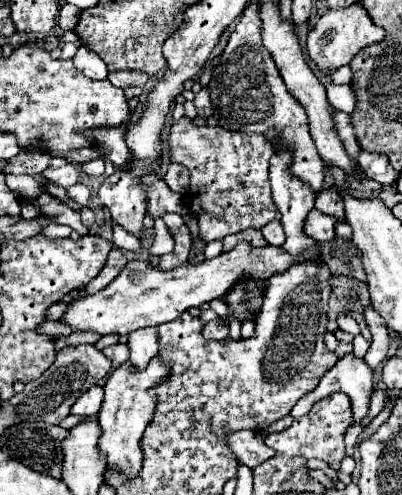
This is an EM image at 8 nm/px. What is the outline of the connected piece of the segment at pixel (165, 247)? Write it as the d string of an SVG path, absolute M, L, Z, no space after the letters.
M155 219L155 241L149 248L152 256L161 256L170 253L174 249L174 241L170 233L167 233L167 225L163 225L161 219Z

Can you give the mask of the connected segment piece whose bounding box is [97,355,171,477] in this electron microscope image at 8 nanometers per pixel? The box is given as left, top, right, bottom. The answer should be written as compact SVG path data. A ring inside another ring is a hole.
M157 355L151 359L147 369L139 373L133 369L133 365L129 365L129 361L119 365L105 383L105 401L97 415L103 429L103 435L99 439L99 449L105 451L109 467L119 469L123 475L133 477L141 469L143 453L139 449L139 441L147 423L153 419L153 413L155 413L155 405L157 405L155 387L165 383L169 375L171 375L169 365Z

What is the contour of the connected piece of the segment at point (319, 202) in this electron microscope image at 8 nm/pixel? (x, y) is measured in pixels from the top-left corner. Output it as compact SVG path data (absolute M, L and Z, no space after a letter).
M333 189L319 191L319 195L315 199L315 209L319 209L325 215L331 215L335 219L343 219L345 217L343 197L337 191L333 191Z

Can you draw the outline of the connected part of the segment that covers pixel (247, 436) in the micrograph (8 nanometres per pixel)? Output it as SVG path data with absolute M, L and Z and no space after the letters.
M237 431L237 433L231 433L227 441L233 453L237 455L237 459L249 469L255 469L257 465L265 463L275 455L275 451L265 445L263 433L259 431Z

